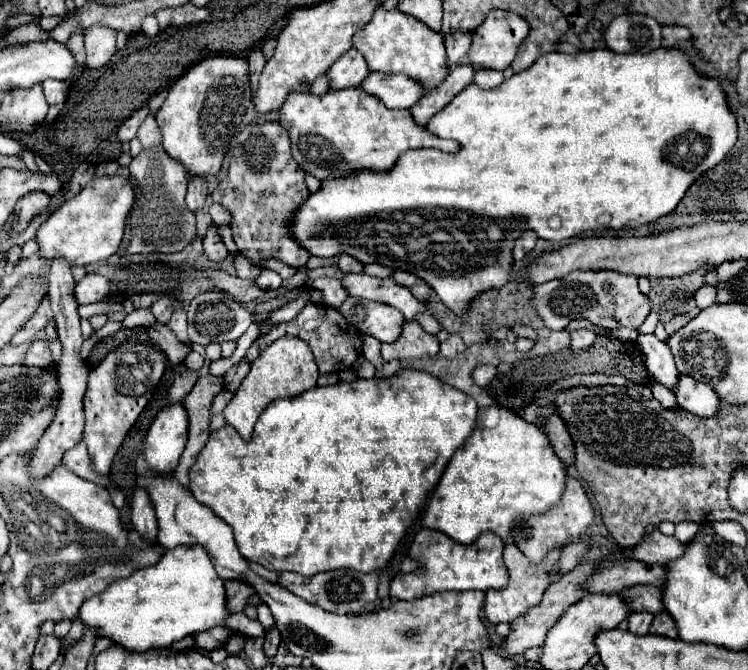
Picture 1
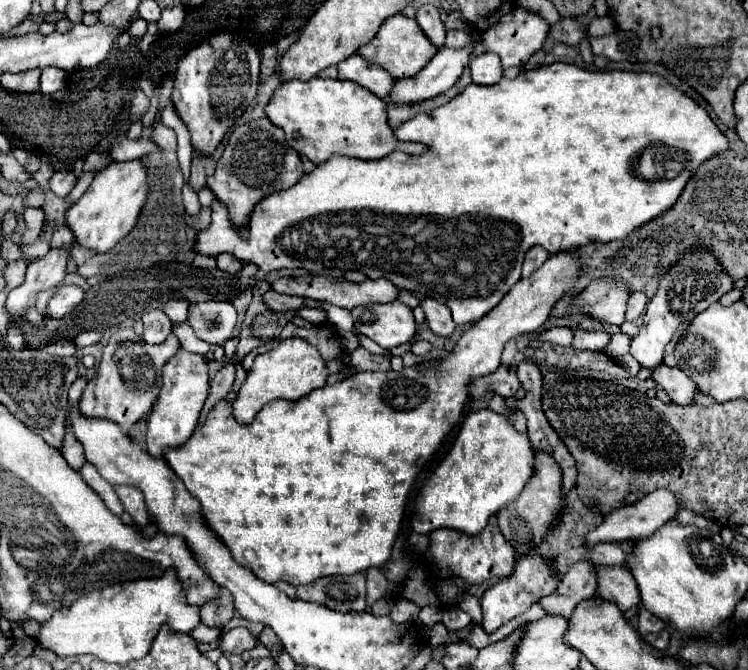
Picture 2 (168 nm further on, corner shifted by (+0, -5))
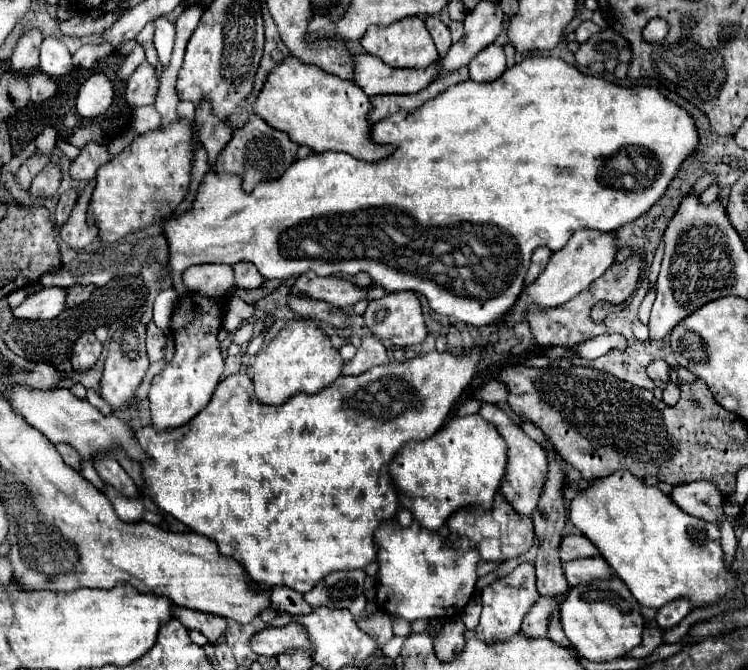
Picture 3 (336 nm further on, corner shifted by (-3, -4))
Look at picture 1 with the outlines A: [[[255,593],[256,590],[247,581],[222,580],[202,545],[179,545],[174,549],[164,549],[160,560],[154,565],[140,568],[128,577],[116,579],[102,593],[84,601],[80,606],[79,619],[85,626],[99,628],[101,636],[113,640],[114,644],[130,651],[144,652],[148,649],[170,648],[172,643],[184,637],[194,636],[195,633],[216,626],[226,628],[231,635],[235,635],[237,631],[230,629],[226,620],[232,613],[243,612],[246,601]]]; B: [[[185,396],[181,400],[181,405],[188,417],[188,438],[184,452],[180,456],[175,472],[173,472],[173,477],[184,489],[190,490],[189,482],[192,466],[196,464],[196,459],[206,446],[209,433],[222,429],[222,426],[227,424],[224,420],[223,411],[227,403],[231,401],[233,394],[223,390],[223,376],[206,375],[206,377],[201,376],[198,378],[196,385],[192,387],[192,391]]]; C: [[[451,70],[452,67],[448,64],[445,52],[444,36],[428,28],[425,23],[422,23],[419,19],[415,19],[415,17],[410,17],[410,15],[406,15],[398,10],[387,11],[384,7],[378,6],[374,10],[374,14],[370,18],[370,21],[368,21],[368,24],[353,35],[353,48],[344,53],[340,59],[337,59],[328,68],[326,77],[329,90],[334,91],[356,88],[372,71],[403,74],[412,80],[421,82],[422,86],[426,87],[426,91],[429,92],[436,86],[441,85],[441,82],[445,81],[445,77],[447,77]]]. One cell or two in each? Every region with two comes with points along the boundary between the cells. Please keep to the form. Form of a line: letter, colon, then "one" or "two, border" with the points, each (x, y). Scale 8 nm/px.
A: two, border (224, 580), (224, 595), (227, 601), (227, 608), (232, 612)
B: two, border (223, 390), (220, 390), (211, 400), (208, 409), (209, 432)
C: two, border (353, 48), (363, 57), (370, 72)

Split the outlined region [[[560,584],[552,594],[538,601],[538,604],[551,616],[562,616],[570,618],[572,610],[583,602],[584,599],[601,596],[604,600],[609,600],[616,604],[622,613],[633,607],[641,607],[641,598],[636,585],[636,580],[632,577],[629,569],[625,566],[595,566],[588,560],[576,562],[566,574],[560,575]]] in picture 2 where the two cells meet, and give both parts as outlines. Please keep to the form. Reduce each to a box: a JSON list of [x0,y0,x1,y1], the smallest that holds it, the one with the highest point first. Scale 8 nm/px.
[[538,560,597,618],[596,566,641,613]]

